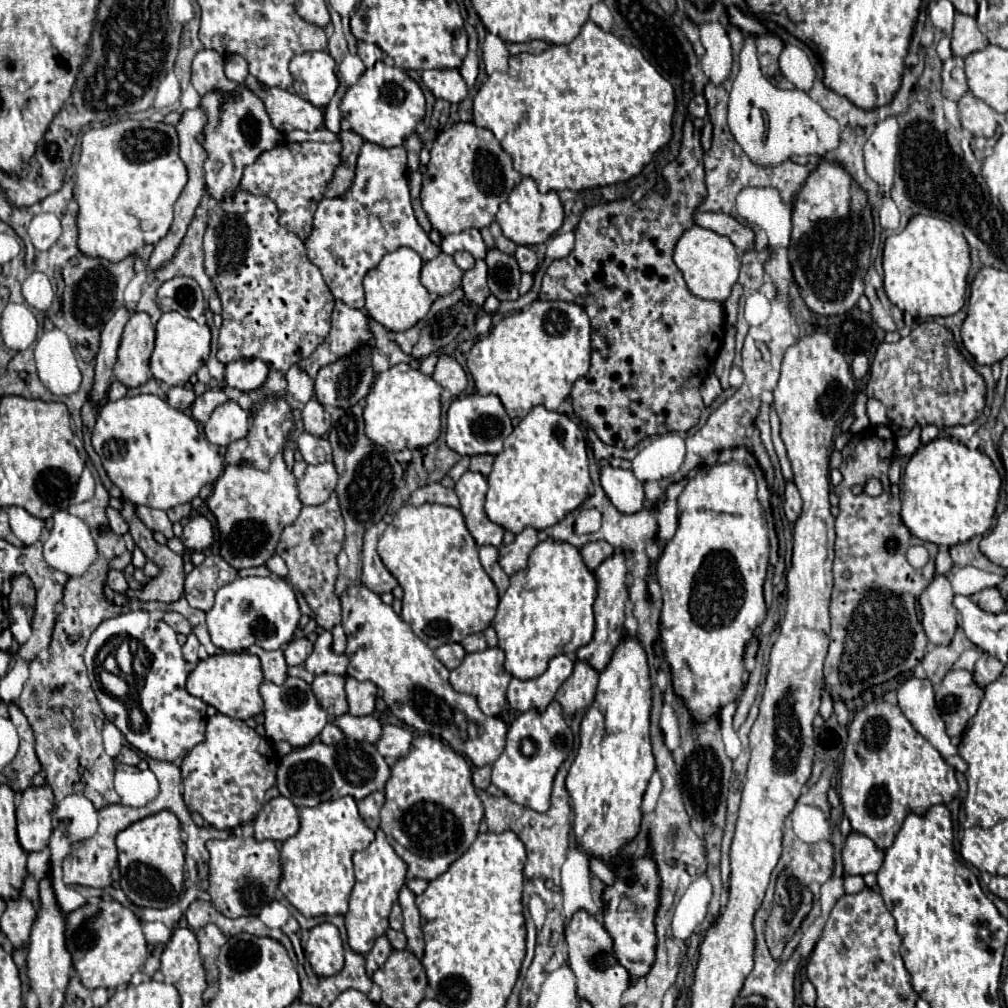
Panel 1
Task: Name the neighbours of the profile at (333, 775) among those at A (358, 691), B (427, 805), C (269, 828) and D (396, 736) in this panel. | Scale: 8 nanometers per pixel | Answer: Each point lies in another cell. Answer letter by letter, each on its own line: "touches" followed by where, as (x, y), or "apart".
A: apart
B: touches (389, 776)
C: touches (290, 800)
D: touches (381, 754)

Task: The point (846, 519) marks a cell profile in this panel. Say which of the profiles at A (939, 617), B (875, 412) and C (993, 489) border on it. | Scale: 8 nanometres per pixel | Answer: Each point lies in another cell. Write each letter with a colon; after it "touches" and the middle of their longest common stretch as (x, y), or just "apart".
A: touches (919, 611)
B: touches (879, 424)
C: touches (909, 529)

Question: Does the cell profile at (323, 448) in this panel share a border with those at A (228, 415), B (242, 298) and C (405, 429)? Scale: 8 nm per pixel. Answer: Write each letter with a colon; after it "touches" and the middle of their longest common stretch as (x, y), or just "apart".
A: apart
B: apart
C: apart

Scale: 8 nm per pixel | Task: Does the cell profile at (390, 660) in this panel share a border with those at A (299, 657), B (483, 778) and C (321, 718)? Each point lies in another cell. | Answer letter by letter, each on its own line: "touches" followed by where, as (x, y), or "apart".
A: apart
B: touches (481, 766)
C: apart

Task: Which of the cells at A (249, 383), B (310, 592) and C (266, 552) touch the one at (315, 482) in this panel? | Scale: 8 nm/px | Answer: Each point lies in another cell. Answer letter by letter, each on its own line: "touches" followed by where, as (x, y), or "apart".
A: apart
B: touches (321, 503)
C: touches (298, 494)

